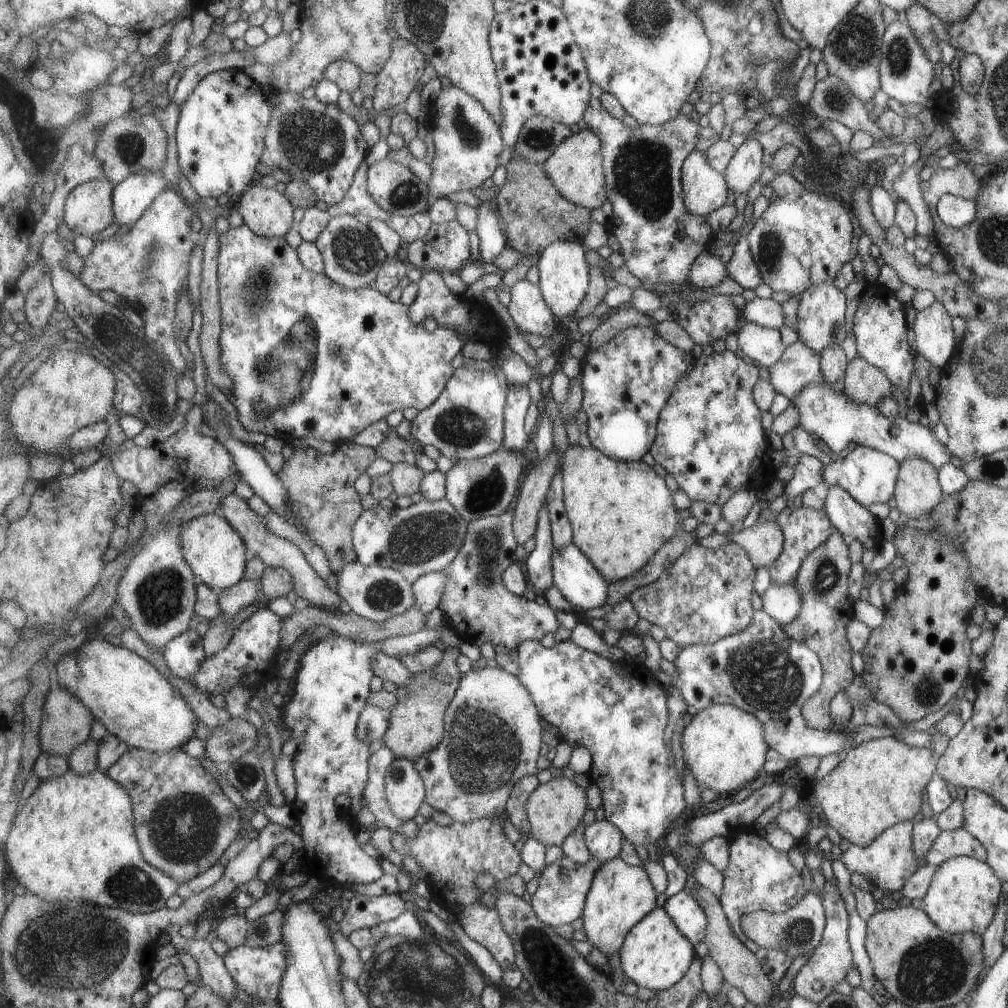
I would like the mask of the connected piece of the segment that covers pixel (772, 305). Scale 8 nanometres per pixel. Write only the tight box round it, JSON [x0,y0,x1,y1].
[742,297,785,328]

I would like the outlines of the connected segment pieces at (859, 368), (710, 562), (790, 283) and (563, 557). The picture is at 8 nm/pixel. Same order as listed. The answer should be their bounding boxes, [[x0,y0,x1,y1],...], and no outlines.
[[844,357,890,406],[631,541,758,647],[748,191,851,294],[552,542,611,611]]

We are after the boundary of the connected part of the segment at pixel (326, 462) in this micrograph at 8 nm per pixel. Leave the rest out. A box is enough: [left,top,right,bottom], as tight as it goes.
[277,443,377,574]

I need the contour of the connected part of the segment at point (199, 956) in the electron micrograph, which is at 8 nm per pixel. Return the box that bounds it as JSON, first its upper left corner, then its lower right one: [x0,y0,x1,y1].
[167,925,239,1001]

